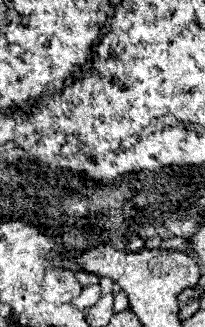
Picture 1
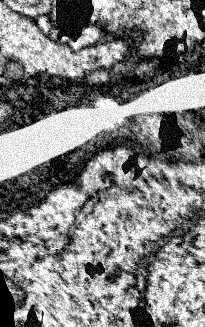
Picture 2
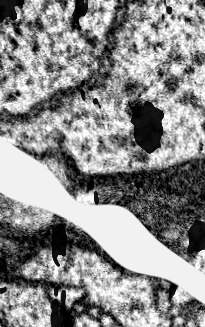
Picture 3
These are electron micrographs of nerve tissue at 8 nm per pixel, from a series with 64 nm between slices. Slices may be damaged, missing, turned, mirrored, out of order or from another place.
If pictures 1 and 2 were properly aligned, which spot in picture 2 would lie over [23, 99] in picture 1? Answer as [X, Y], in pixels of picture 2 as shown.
[204, 231]

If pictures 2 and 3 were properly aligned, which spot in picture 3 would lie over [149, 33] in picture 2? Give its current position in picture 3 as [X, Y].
[14, 271]

